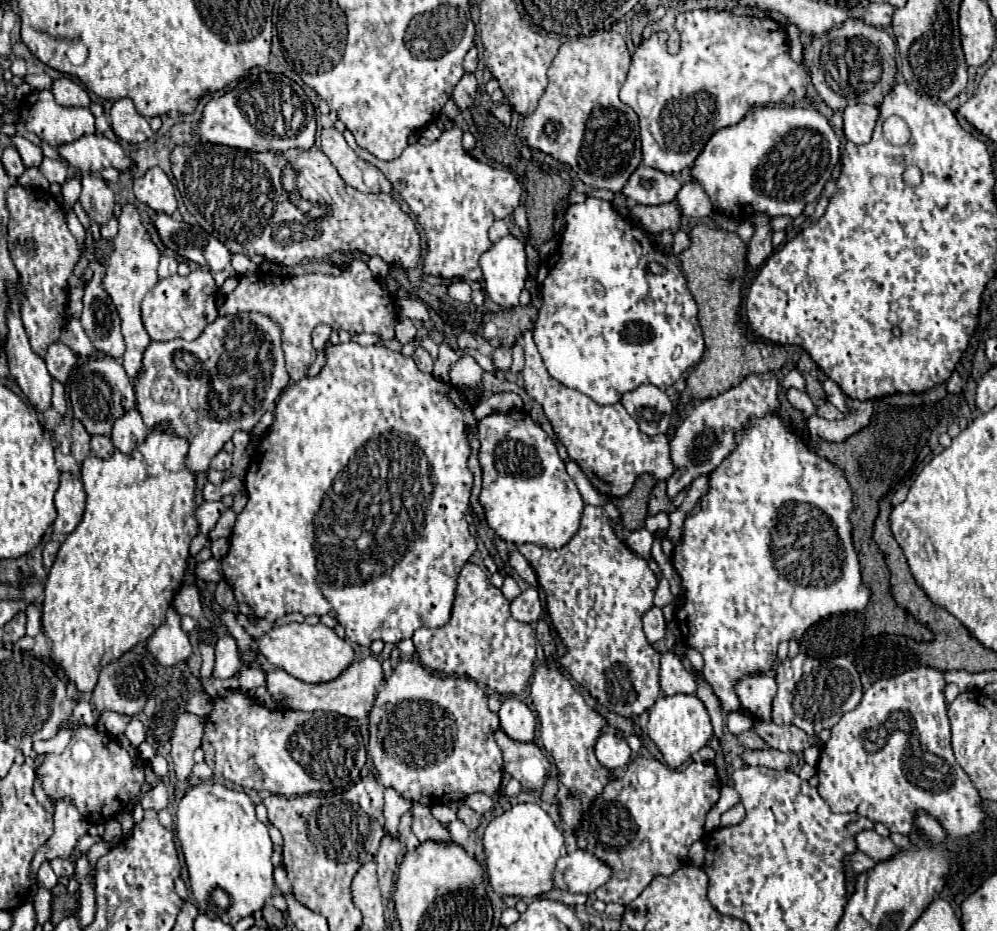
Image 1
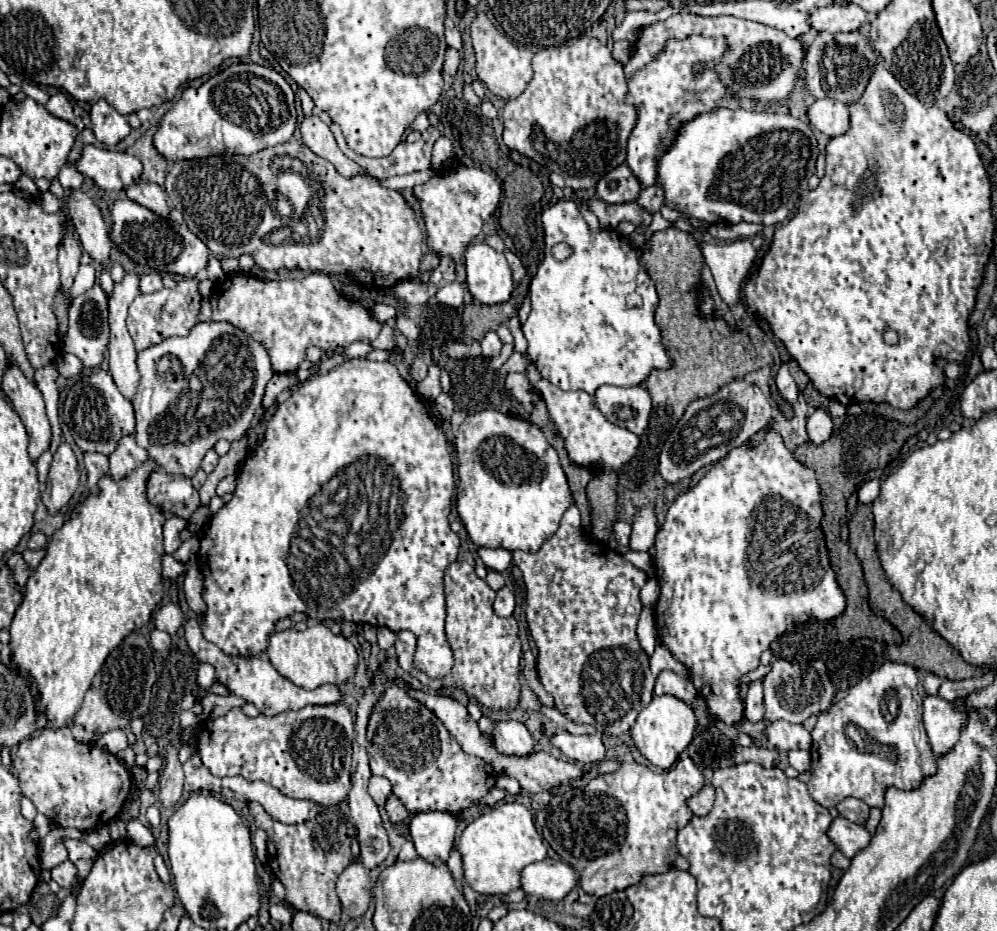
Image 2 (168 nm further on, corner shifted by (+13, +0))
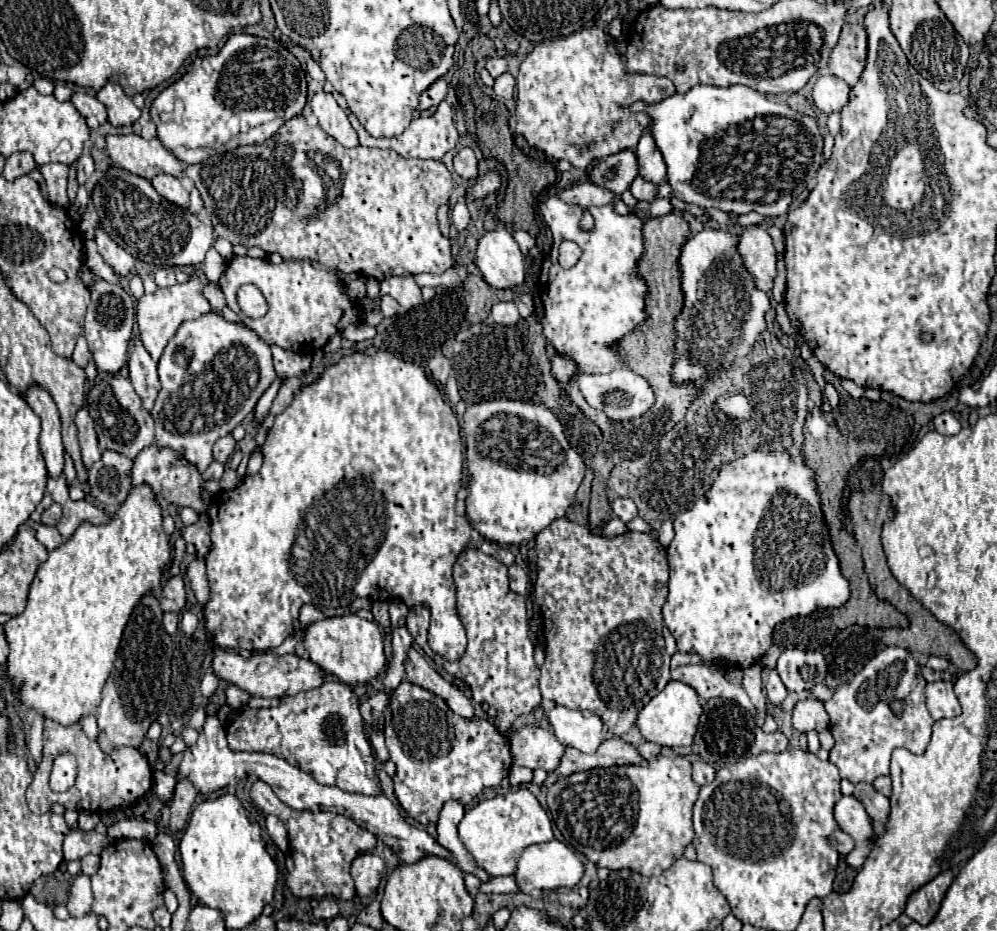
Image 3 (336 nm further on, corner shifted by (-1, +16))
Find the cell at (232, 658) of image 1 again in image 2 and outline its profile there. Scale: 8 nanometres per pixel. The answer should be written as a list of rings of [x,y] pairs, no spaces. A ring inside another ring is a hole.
[[[200,664],[200,668],[198,668],[198,678],[196,678],[198,686],[204,688],[204,690],[208,690],[210,684],[214,682],[214,678],[216,678],[216,672],[212,672],[212,664]]]

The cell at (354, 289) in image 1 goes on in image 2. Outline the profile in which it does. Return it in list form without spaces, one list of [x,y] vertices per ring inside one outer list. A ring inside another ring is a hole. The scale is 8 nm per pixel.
[[[312,272],[300,280],[282,280],[282,282],[260,280],[250,274],[232,274],[212,290],[210,304],[212,304],[212,320],[232,322],[234,326],[238,326],[240,330],[244,330],[246,334],[250,334],[252,338],[260,340],[266,346],[268,356],[272,360],[272,368],[276,372],[296,372],[298,364],[306,360],[308,346],[318,346],[320,350],[328,350],[336,344],[350,346],[356,340],[372,342],[376,340],[382,328],[382,324],[364,306],[340,296],[330,276],[324,272]]]

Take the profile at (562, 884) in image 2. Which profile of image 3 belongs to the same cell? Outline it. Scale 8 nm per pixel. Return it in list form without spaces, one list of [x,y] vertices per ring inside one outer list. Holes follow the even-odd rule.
[[[550,840],[542,844],[530,844],[522,850],[522,856],[518,858],[518,866],[514,872],[516,884],[524,894],[530,894],[534,888],[538,890],[554,890],[554,888],[572,888],[580,882],[584,874],[584,866],[580,858],[562,842]]]

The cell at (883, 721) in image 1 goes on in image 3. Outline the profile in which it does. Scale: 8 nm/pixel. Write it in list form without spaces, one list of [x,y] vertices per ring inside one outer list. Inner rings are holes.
[[[884,648],[878,652],[848,684],[838,686],[832,694],[832,698],[826,702],[826,712],[830,714],[830,732],[836,740],[834,748],[830,750],[830,762],[834,762],[840,768],[840,776],[848,778],[850,782],[868,782],[872,784],[878,776],[888,774],[890,766],[890,754],[894,748],[902,746],[908,748],[914,754],[922,754],[930,742],[932,732],[932,716],[926,708],[926,680],[918,676],[918,660],[912,652],[904,648]]]

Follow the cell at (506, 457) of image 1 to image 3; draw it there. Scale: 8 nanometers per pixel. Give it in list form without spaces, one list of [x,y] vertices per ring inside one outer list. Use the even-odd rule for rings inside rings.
[[[506,398],[474,404],[464,412],[462,434],[466,438],[468,462],[466,518],[470,520],[472,528],[478,530],[486,540],[516,546],[528,544],[540,530],[566,514],[574,502],[586,466],[580,454],[570,448],[562,424],[546,406]]]

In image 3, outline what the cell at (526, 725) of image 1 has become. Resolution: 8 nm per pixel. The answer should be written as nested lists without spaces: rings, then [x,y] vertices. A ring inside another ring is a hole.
[[[524,726],[510,738],[510,750],[516,766],[544,768],[554,772],[562,760],[564,744],[560,744],[552,730],[542,730],[536,726]]]

